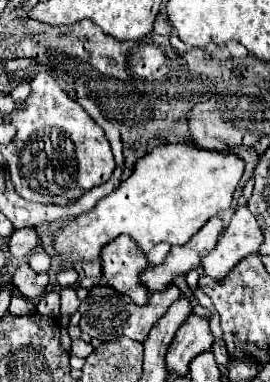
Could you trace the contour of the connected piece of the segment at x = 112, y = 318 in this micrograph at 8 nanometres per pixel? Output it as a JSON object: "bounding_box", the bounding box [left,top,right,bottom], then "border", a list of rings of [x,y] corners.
{"bounding_box":[80,284,180,342],"border":[[[96,284],[88,290],[88,296],[80,304],[80,314],[82,314],[80,330],[92,338],[100,338],[102,342],[118,340],[122,336],[144,342],[150,328],[156,324],[156,320],[160,320],[166,314],[170,304],[178,296],[180,296],[180,290],[174,284],[170,284],[170,288],[166,288],[166,292],[152,292],[146,306],[138,306],[126,294],[120,294],[114,288],[108,288],[106,284]]]}

